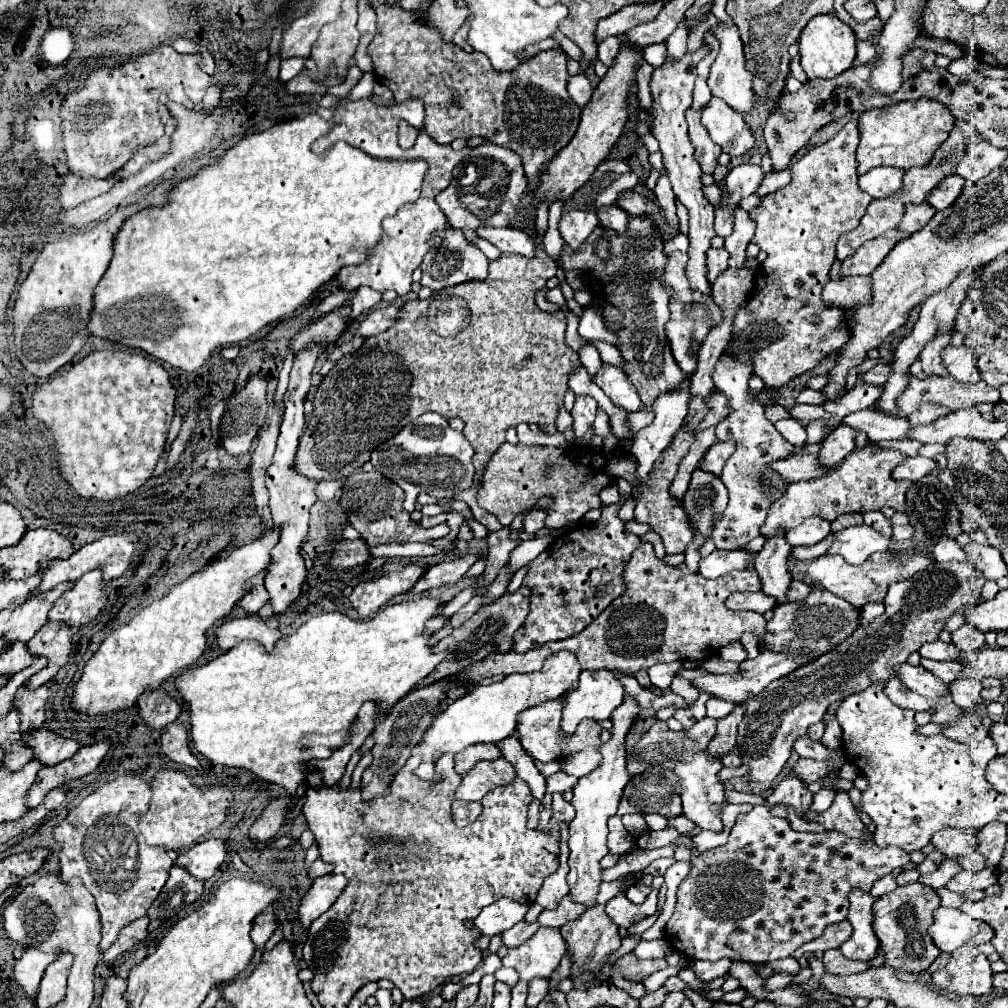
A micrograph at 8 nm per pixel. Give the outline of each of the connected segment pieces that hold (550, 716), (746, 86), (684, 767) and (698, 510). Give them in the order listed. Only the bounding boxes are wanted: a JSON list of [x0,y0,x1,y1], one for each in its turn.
[[516,699,602,763],[708,21,756,113],[674,739,726,831],[682,469,728,539]]

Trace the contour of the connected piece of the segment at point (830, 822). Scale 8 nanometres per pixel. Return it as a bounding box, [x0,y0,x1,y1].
[806,791,872,839]

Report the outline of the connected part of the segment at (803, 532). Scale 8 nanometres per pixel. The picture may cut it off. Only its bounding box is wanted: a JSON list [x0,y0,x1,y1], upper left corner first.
[786,517,830,547]

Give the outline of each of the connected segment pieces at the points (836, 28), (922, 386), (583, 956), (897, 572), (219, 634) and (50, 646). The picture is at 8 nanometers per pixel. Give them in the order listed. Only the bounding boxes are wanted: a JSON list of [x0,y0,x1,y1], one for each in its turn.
[[798,15,856,79],[898,377,1000,417],[560,905,620,977],[808,551,932,607],[216,617,282,651],[26,623,76,689]]

